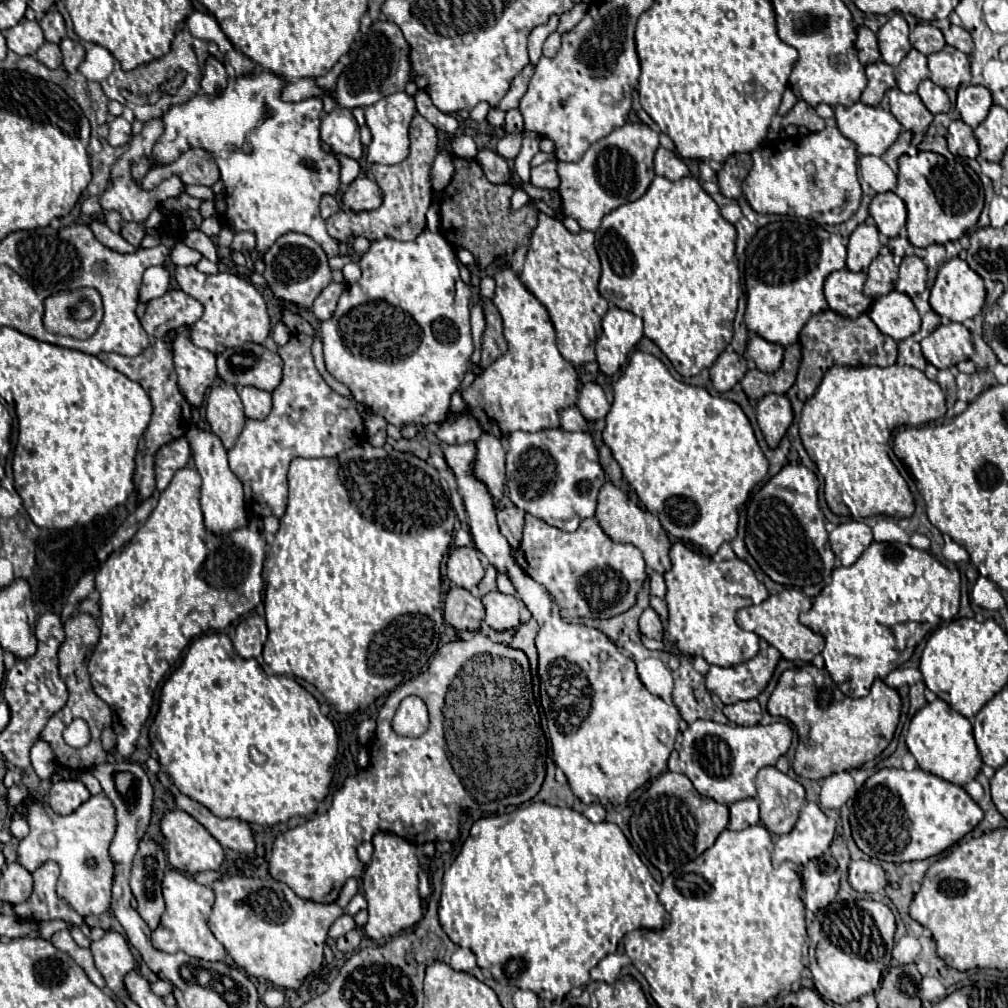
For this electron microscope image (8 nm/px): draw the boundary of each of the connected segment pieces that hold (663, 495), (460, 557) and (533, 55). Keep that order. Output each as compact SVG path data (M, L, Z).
M634 350L626 368L622 370L618 382L614 384L614 402L612 402L612 408L606 416L606 428L602 432L602 440L604 444L610 448L614 460L620 464L622 468L622 474L624 478L628 480L628 484L636 490L640 502L646 506L648 512L656 514L664 526L664 530L670 534L670 536L676 536L688 544L692 544L694 548L698 548L704 556L714 556L716 550L720 548L722 542L730 542L736 538L736 528L738 528L738 522L740 512L744 503L750 498L750 492L752 488L766 476L768 472L768 460L764 458L758 442L756 442L756 436L754 436L754 430L750 426L750 420L746 418L746 414L742 412L742 408L732 402L732 400L724 400L724 398L714 398L710 396L704 388L698 388L698 386L690 386L690 384L684 384L680 380L676 380L664 363L652 354L646 354L642 350Z
M474 546L456 548L448 558L448 572L446 576L466 590L474 588L484 578L484 568L478 558L478 550Z
M552 16L548 24L538 26L532 30L530 38L528 38L528 56L530 56L530 64L536 64L542 56L542 44L546 40L546 36L550 36L550 32L554 32L558 26L558 16Z

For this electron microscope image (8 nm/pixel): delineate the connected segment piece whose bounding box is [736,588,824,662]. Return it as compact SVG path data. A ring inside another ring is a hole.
M794 588L792 590L782 590L782 592L774 594L774 596L770 596L768 600L764 600L762 604L758 604L758 606L742 608L738 612L738 616L736 616L736 622L738 622L740 628L756 632L770 646L778 648L782 658L812 662L812 658L822 652L824 638L820 634L812 632L810 628L806 628L804 624L800 624L800 620L798 620L800 612L810 610L810 606L812 606L812 600L806 594L802 594L800 590L794 590Z

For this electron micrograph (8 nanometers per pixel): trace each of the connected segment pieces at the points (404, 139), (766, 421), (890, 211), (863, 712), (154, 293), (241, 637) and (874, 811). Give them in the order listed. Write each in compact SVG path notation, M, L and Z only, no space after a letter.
M396 92L390 94L382 100L378 100L374 106L364 108L366 124L372 132L372 142L368 146L368 162L378 162L378 164L398 164L408 156L408 126L410 120L416 114L416 104L414 98L406 92Z
M766 394L756 408L758 426L770 448L776 448L788 426L792 424L790 400L780 394Z
M894 192L876 194L870 202L870 216L884 236L896 238L906 226L906 204Z
M812 664L804 666L804 670L812 676L812 686L798 688L794 670L786 670L768 702L768 712L772 716L790 720L798 730L800 744L796 746L796 758L792 762L796 774L820 780L834 772L849 771L874 760L890 744L898 726L902 706L898 692L882 680L874 680L868 696L848 698L826 670L818 670Z
M150 266L144 272L142 288L140 288L140 302L148 302L152 298L164 296L170 288L170 270L166 266Z
M252 614L236 626L234 649L242 658L260 658L267 637L268 628L265 619L260 618L258 614Z
M882 768L874 776L870 776L860 788L850 814L850 826L854 842L868 856L886 862L910 862L924 860L944 852L960 838L964 838L982 820L982 816L982 808L966 794L962 786L946 782L920 768L914 768L912 772L904 768Z

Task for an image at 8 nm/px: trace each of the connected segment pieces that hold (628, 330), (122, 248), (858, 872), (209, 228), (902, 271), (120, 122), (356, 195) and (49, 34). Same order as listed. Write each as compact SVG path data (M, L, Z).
M612 306L602 316L602 336L596 342L596 360L608 376L616 374L642 338L642 320L628 310Z
M92 222L92 224L90 224L90 228L92 228L94 236L96 236L96 238L106 246L106 248L112 248L112 250L122 252L122 254L136 252L136 248L134 248L132 244L128 244L120 234L112 232L106 224L102 224L102 222Z
M852 860L850 862L850 886L858 892L878 892L886 886L886 876L880 864L866 862L866 860Z
M212 216L212 218L208 218L208 220L204 220L204 222L202 222L202 228L200 228L200 230L202 230L206 236L212 236L212 238L214 238L214 236L218 236L220 228L222 228L220 220Z
M906 256L899 265L898 282L896 282L896 290L904 292L908 296L916 296L922 294L926 290L926 264L918 258L918 256Z
M118 116L118 118L112 118L108 126L110 126L110 136L108 136L108 144L110 146L124 146L124 144L128 144L128 140L132 136L132 126L130 126L128 120Z
M358 176L344 192L342 204L352 212L374 210L382 204L382 192L374 180L366 176Z
M52 8L52 10L48 10L48 12L44 14L44 18L40 20L40 26L42 26L44 38L46 38L48 42L58 44L58 42L66 36L66 30L64 30L64 18L60 16L60 12L58 12L56 8Z

